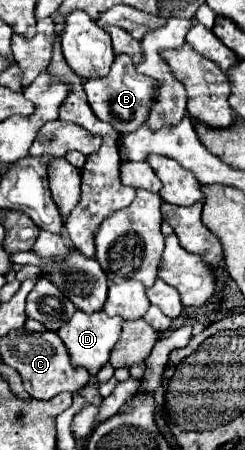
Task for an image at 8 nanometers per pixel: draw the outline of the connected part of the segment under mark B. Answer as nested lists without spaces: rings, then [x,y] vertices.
[[[117,55],[109,75],[99,79],[87,79],[83,87],[93,113],[101,121],[111,123],[119,133],[129,133],[137,129],[143,121],[147,121],[149,105],[153,103],[153,97],[157,93],[157,81],[153,81],[153,77],[137,73],[129,55]]]

